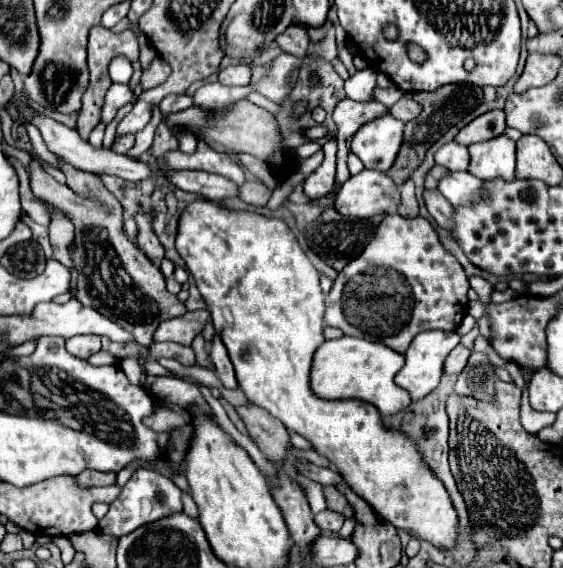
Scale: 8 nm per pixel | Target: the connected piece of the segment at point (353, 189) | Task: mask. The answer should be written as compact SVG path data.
M362 170L350 176L338 190L334 210L342 216L372 218L394 212L400 204L400 190L378 170Z

